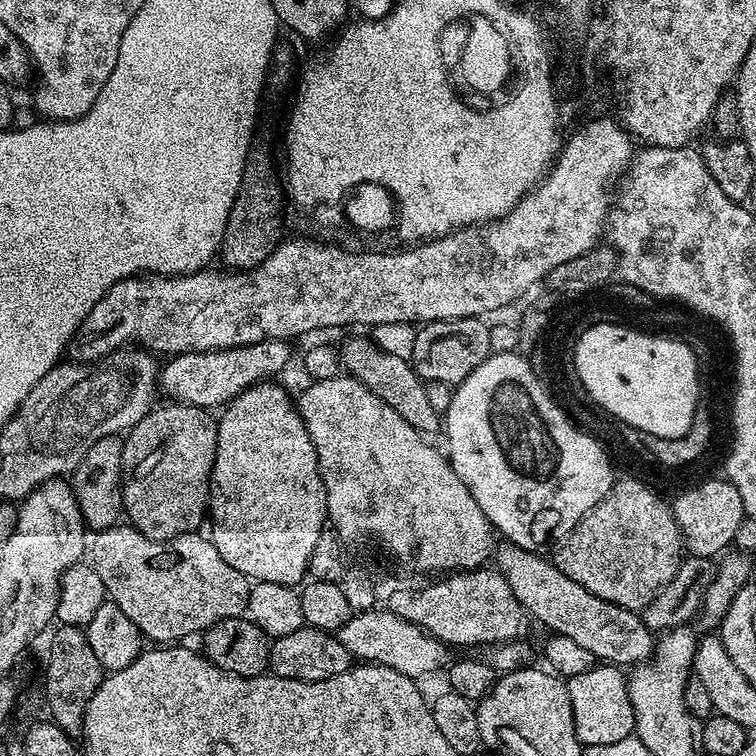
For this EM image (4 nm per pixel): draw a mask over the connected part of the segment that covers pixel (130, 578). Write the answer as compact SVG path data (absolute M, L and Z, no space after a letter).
M113 526L101 528L90 540L90 563L96 569L98 578L102 578L102 586L107 599L138 626L138 630L149 641L160 646L168 646L180 642L183 636L202 634L211 624L226 618L244 616L248 606L248 589L250 581L243 576L222 554L218 554L207 535L200 536L196 532L184 532L169 540L151 540L131 526Z

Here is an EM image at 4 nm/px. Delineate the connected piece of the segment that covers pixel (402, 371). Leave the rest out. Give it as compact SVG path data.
M367 335L356 336L353 340L348 340L344 345L339 345L338 351L342 361L342 368L347 375L354 380L360 380L386 406L390 406L399 414L406 423L414 426L421 434L428 432L439 433L442 428L442 416L430 407L430 401L426 398L424 389L425 381L416 374L415 367L409 361L396 358L394 354L387 353L380 349L372 338Z

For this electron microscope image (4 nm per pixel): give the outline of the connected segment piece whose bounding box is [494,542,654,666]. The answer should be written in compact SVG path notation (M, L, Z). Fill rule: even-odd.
M500 542L494 548L494 567L506 578L521 609L536 620L541 620L549 633L578 642L582 650L590 650L597 661L612 666L643 664L654 651L654 632L633 609L590 594L586 586L566 578L562 570L552 565L551 559L540 552L531 552L517 544Z

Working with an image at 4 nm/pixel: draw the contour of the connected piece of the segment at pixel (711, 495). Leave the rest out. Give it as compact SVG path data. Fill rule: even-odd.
M726 478L704 480L697 488L688 488L678 493L670 507L680 530L683 547L692 558L719 557L733 543L738 526L746 517L742 498L738 498L738 490Z

